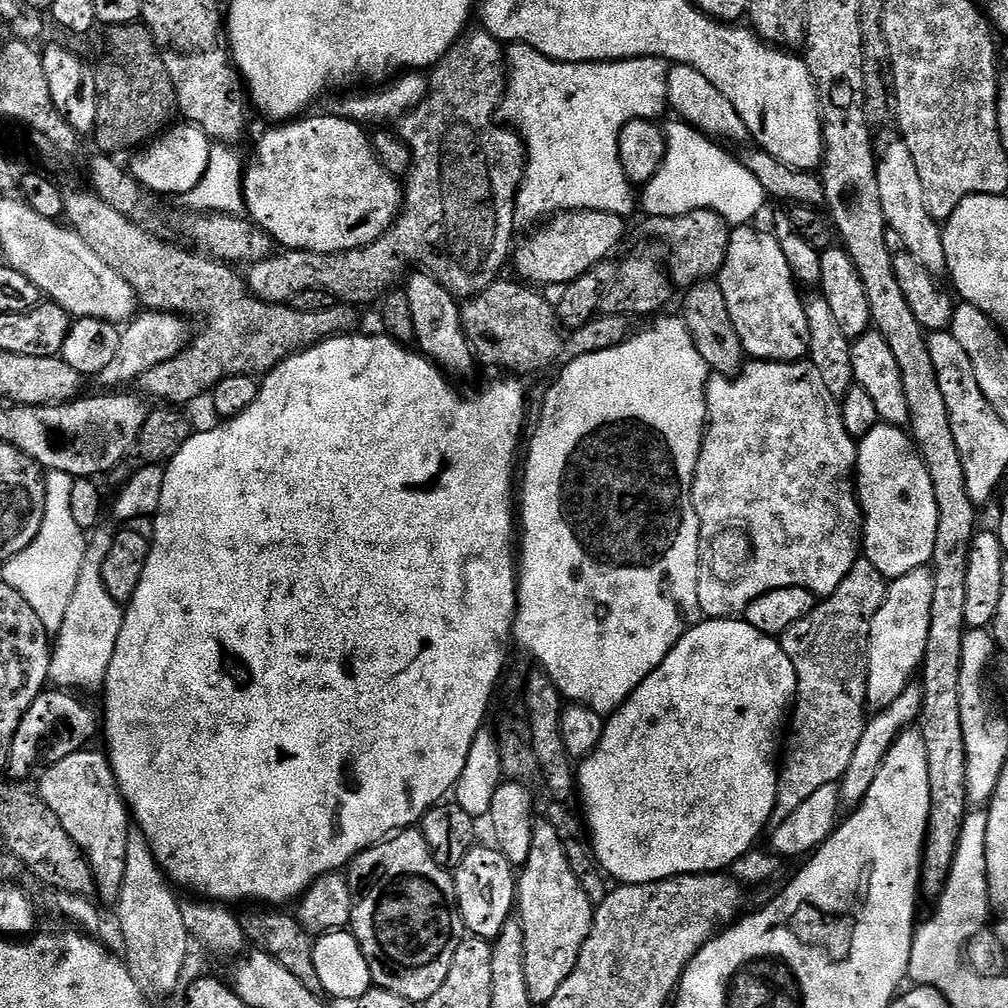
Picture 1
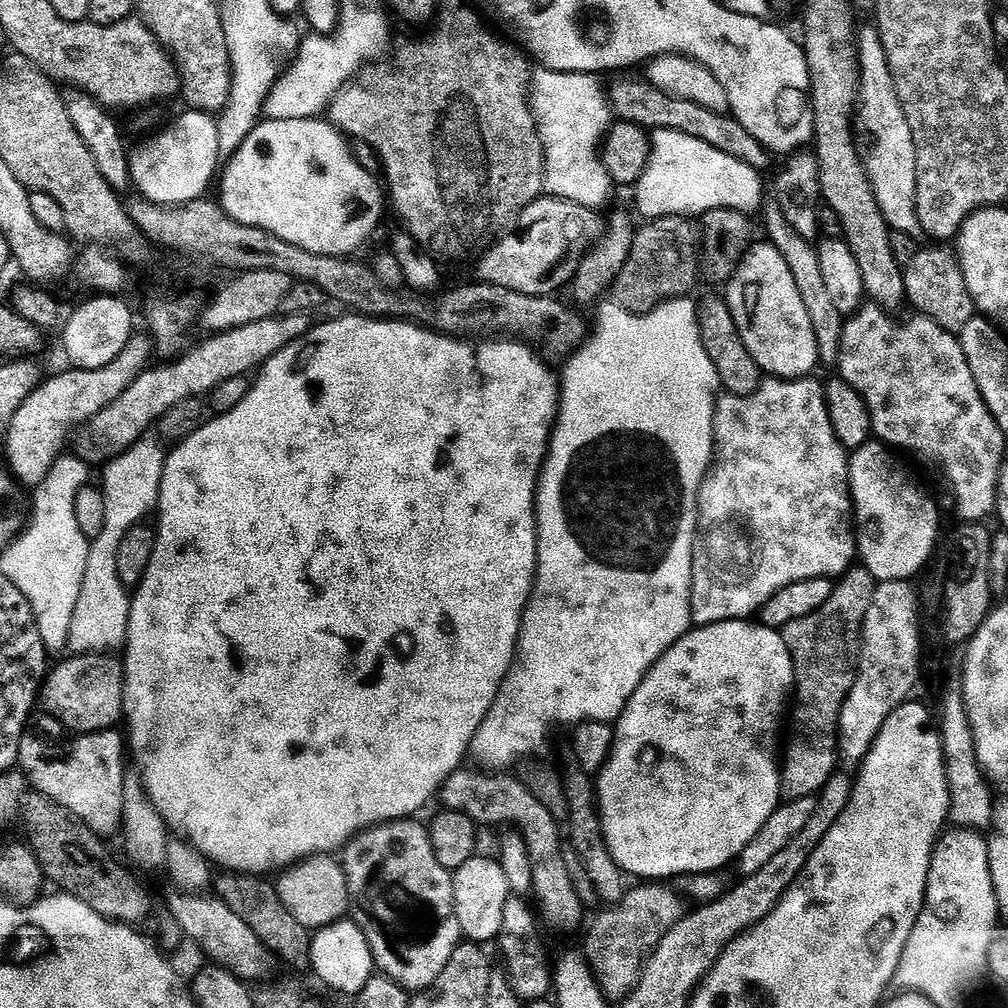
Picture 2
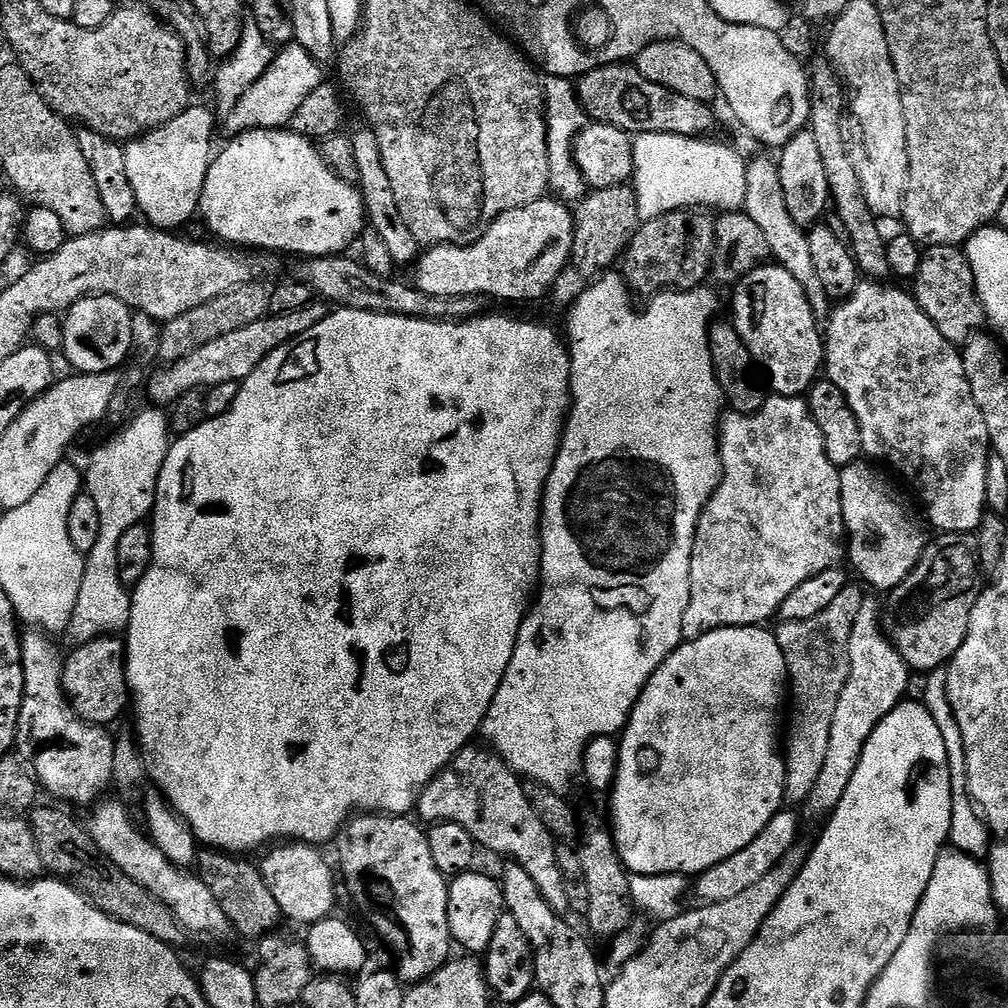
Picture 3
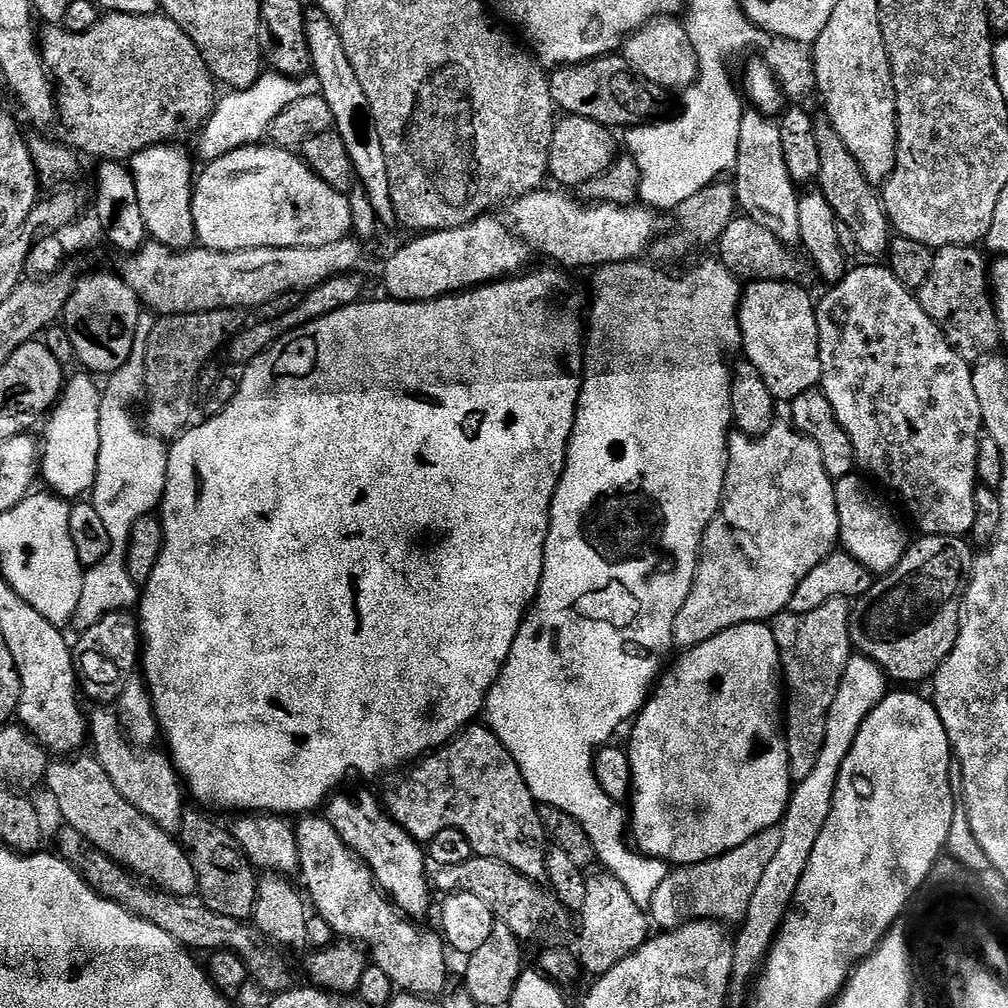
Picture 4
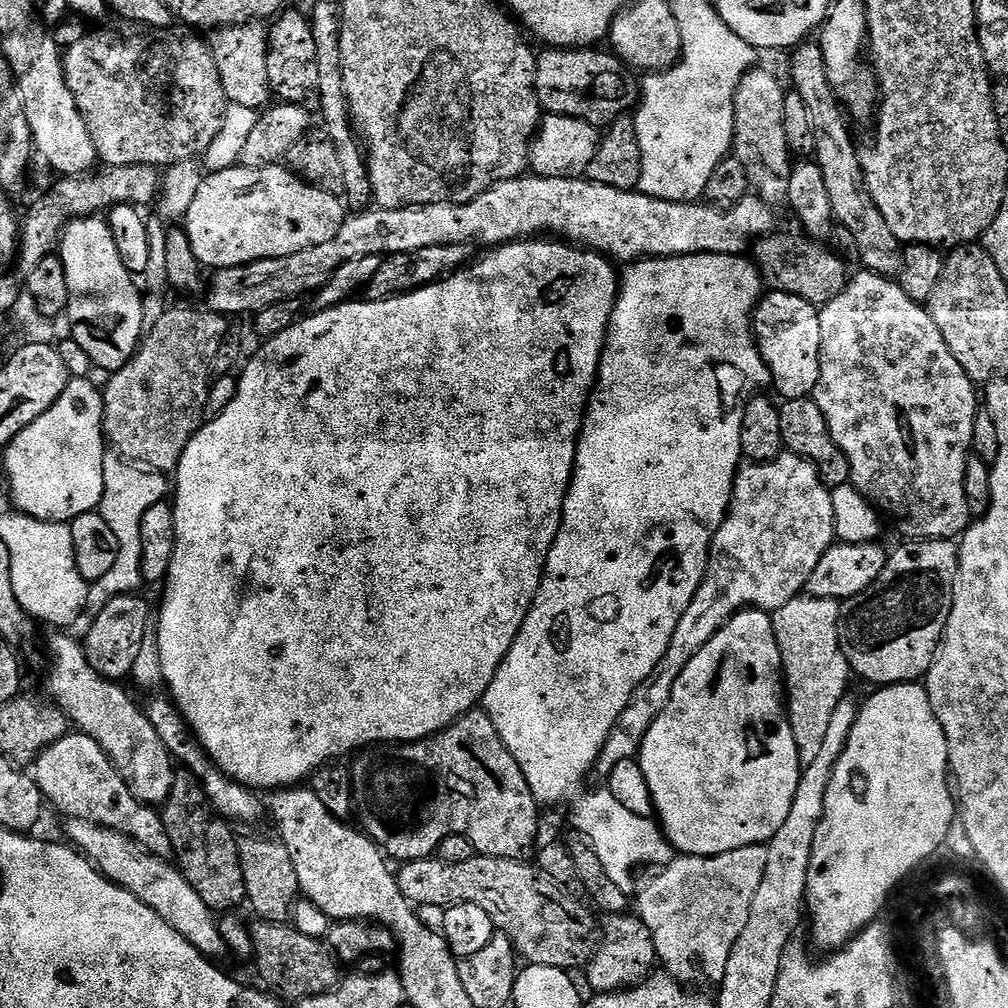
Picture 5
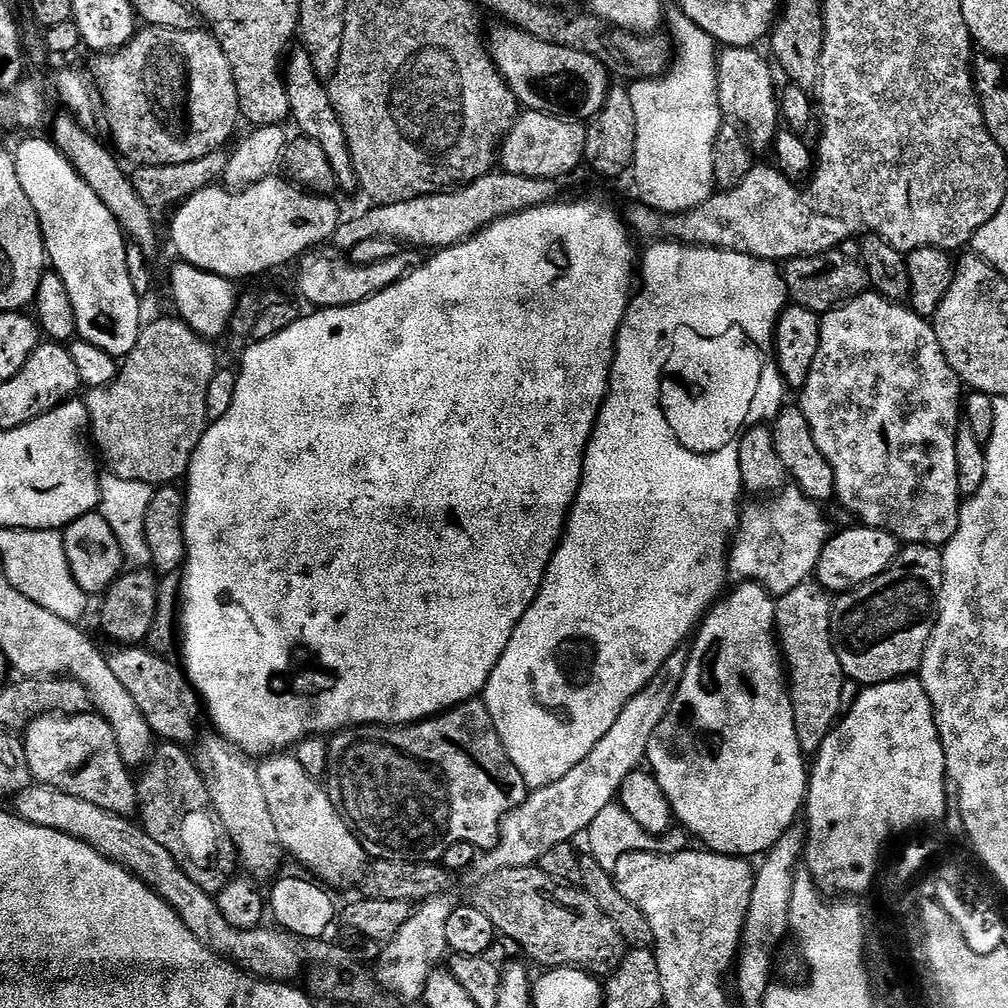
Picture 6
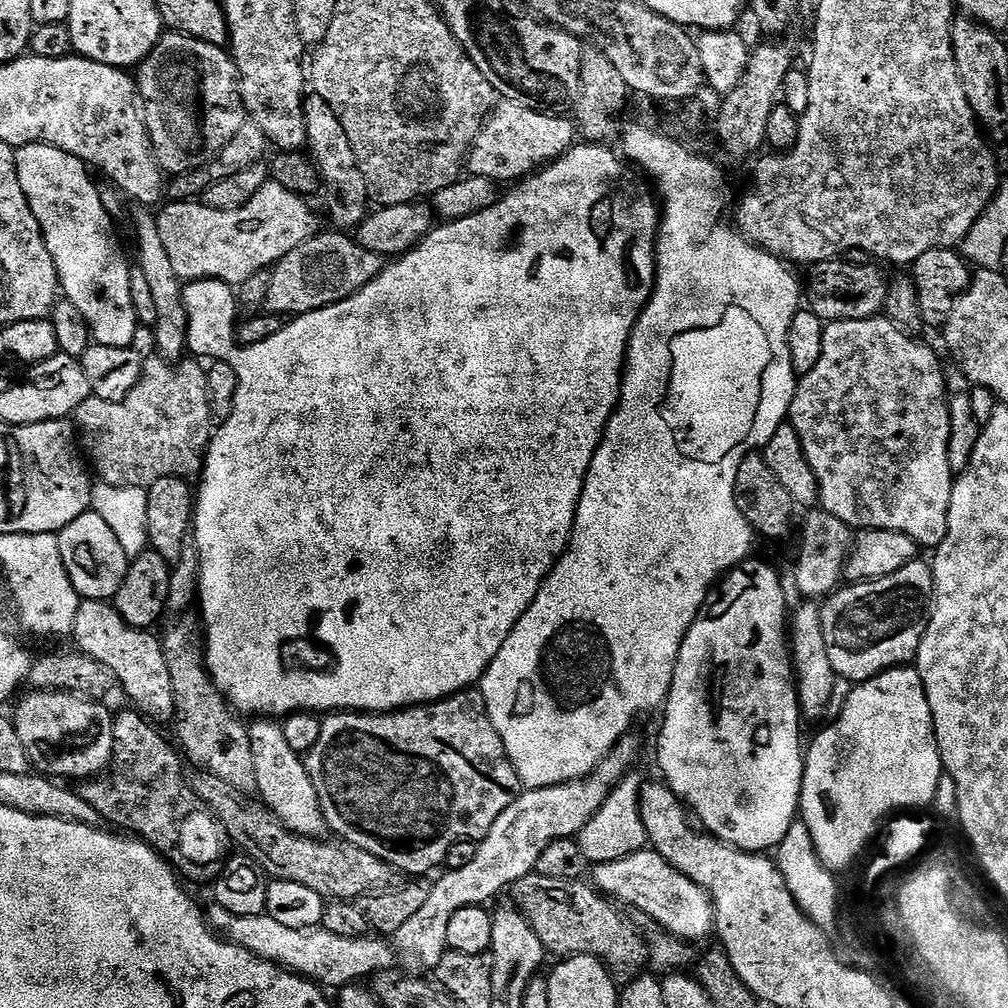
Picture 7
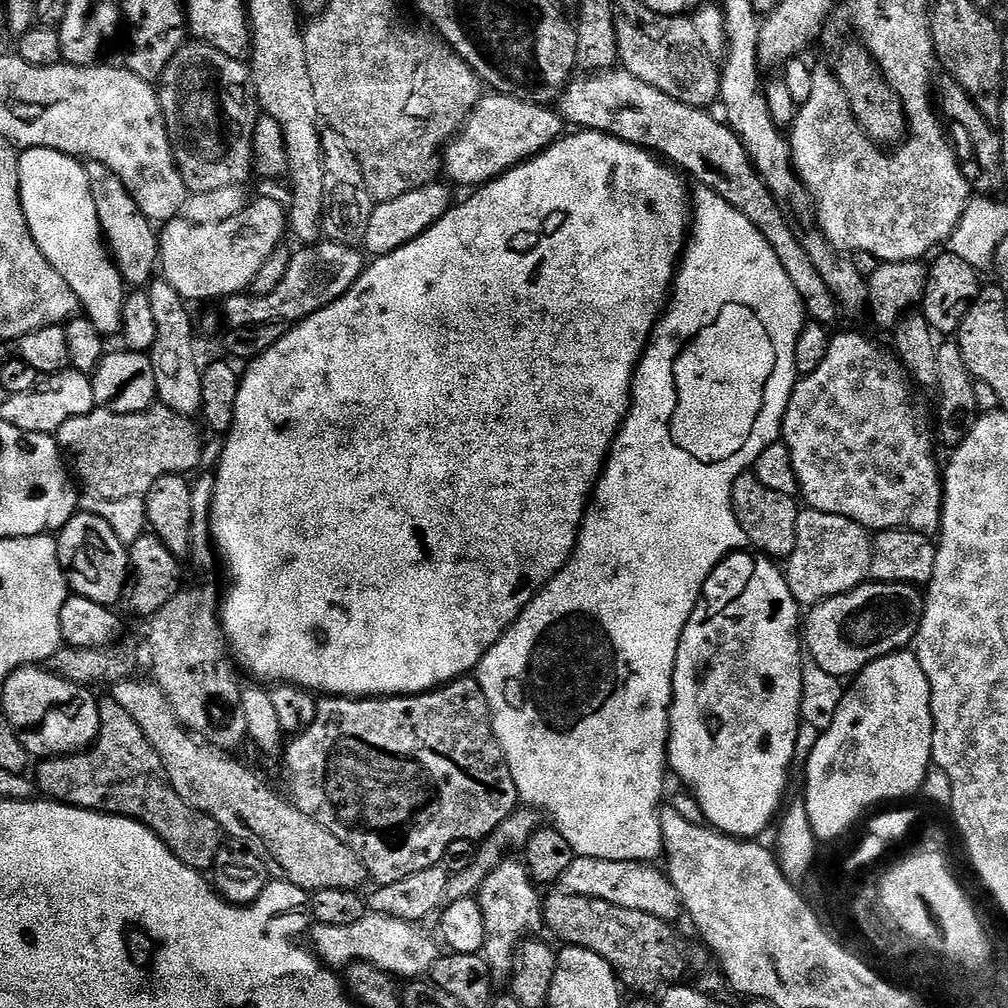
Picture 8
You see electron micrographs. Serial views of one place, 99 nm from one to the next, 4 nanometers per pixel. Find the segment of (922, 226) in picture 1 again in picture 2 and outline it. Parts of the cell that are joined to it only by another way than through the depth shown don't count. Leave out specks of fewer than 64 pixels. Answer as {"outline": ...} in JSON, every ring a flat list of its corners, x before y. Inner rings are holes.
{"outline":[[875,27,861,31,858,36,860,50,860,99,854,117,856,148,864,161,864,168,870,178,870,186,874,186,874,198,878,198,878,206,886,218,889,229,901,231,914,241,924,236,922,226,918,222,916,209,916,167,918,158,914,150,914,134,910,134,910,122,906,122,906,114,902,110,902,102,898,102,898,94,894,86,894,78,890,74,890,66,886,58,886,50,880,41,879,31]]}

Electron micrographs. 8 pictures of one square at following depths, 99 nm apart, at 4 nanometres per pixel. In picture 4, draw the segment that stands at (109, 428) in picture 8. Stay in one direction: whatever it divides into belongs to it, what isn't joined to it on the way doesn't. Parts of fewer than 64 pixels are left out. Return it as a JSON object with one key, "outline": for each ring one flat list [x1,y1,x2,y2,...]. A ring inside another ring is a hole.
{"outline":[[219,308,209,312,157,319,154,332,150,336,149,348,146,350,146,378,144,379,148,409,144,412,144,420,142,416,142,424,149,436,154,436,159,441,172,442,193,423,192,403,196,400,196,379,199,378,200,371,207,366,208,359,220,347,221,351,232,337,245,327,244,316,245,313,238,308]]}

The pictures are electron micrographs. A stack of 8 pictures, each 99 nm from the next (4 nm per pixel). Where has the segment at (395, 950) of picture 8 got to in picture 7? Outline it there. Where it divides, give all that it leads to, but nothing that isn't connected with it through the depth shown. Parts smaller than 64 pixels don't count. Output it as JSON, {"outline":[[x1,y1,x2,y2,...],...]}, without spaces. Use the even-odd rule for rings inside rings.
{"outline":[[213,903,211,907,212,909,207,909,206,919,215,935,230,944,245,948,259,960,269,960,271,964,278,964,281,968,312,981,324,990,339,990,347,984,371,978,377,972,393,967,398,960,393,945,387,939,377,938,372,934,362,938,338,938,338,934,330,934,330,930,323,926,282,926,282,922,267,914,239,916,230,914,230,910,217,903]]}

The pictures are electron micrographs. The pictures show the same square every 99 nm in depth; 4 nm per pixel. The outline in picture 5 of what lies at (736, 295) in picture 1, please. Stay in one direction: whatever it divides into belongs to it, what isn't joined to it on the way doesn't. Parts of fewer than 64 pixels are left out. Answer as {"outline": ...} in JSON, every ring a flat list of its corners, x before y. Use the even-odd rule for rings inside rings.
{"outline":[[769,291,761,295,754,309,752,331,756,346,771,376,771,387,776,387,781,401,803,400,811,397,818,386,822,330,818,327,820,308,794,294]]}

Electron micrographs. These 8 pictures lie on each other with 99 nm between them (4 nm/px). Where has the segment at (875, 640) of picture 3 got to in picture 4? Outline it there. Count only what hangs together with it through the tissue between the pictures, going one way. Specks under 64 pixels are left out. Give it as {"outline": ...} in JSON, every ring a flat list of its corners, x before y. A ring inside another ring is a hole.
{"outline":[[859,654,848,659,842,682,838,686,838,694,834,694,834,706,830,706,830,714,826,718,826,742,822,742,822,754,818,754,814,770,810,770,807,778,798,781,788,797,788,808,784,811,784,819,779,825,782,843,778,845,778,854,774,854,770,866,766,866,766,874,762,874,762,882,758,882,754,898,750,898,748,915,739,925,740,933,735,933,732,945,733,985,739,986,747,980,752,982,757,979,768,958,768,951,772,949,780,927,788,916,788,910,792,907,798,882,806,870,806,862,810,862,814,842,818,842,818,834,822,834,822,826,826,826,826,818,830,818,842,762,846,762,846,754,850,754,850,746,854,746,854,738,858,738,862,722,866,722,868,715,882,703,889,691,888,677,873,660]]}

